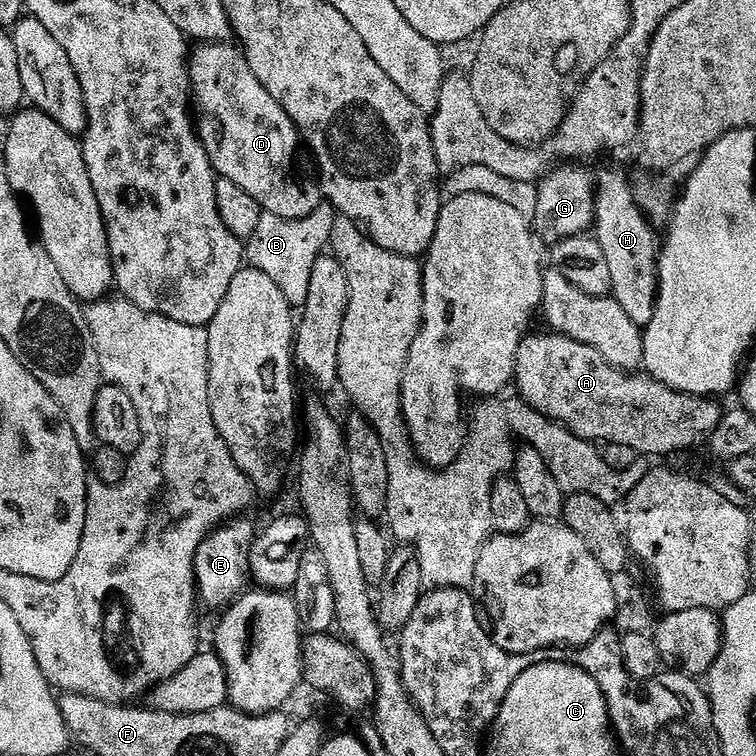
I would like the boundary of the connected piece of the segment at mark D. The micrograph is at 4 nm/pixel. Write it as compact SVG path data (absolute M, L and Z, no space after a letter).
M200 42L191 49L188 58L188 73L192 79L192 104L194 105L194 123L200 134L200 141L204 144L206 154L210 158L212 168L217 177L222 180L234 182L234 186L242 186L242 190L246 190L246 194L250 194L250 198L254 198L254 202L258 202L264 212L276 214L279 218L288 220L304 219L322 203L319 195L312 196L312 192L308 188L303 188L298 181L292 177L292 159L296 156L296 140L298 144L298 133L296 125L286 114L286 110L282 110L282 106L278 102L274 102L274 98L270 94L270 90L266 90L266 86L262 86L262 82L258 82L258 78L254 74L254 70L250 70L250 62L244 56L243 51L235 43L232 42Z

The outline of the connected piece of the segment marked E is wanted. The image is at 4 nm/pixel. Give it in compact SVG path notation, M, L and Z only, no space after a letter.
M233 519L224 522L211 535L202 542L196 556L196 590L199 599L208 608L229 607L245 591L244 583L250 580L251 556L250 549L258 535L255 528L248 520Z

